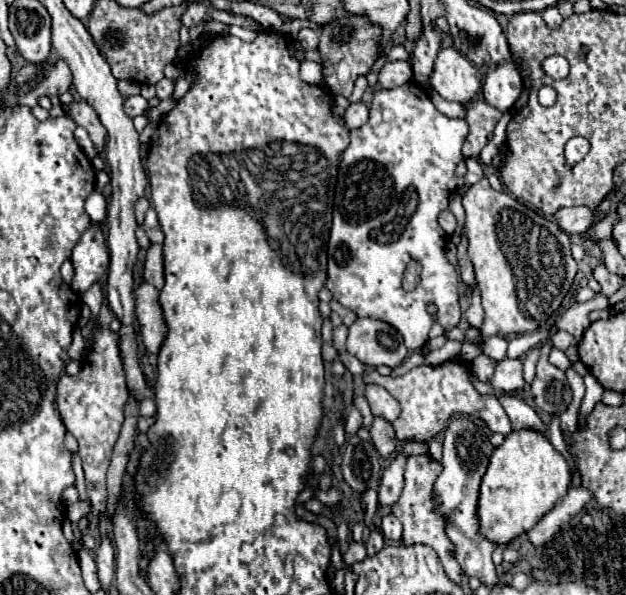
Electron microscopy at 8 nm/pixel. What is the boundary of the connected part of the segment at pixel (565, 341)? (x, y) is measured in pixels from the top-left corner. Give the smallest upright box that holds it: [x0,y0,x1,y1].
[549,331,577,351]

